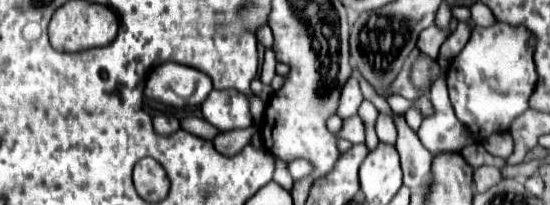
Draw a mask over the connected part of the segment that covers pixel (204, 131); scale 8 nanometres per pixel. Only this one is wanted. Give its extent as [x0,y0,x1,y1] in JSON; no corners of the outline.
[181,116,219,140]

